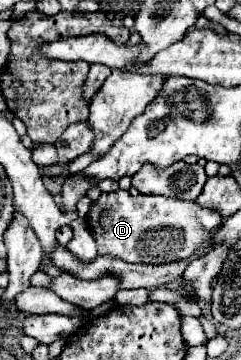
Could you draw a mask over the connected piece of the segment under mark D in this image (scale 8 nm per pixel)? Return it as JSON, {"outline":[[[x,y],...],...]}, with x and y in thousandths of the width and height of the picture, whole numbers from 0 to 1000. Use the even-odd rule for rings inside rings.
{"outline":[[[494,525],[477,536],[419,536],[419,547],[378,564],[378,581],[361,592],[361,619],[402,669],[411,708],[469,708],[527,731],[676,736],[676,731],[726,731],[726,725],[759,725],[759,719],[817,708],[842,681],[876,675],[900,636],[925,625],[925,603],[900,586],[826,575],[826,564],[809,564],[809,558],[651,547],[651,542],[552,547],[527,531]]]}

